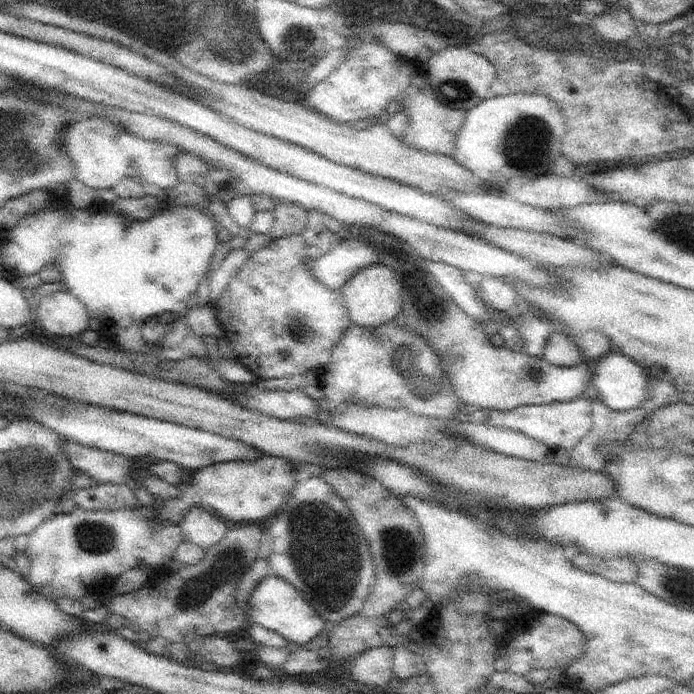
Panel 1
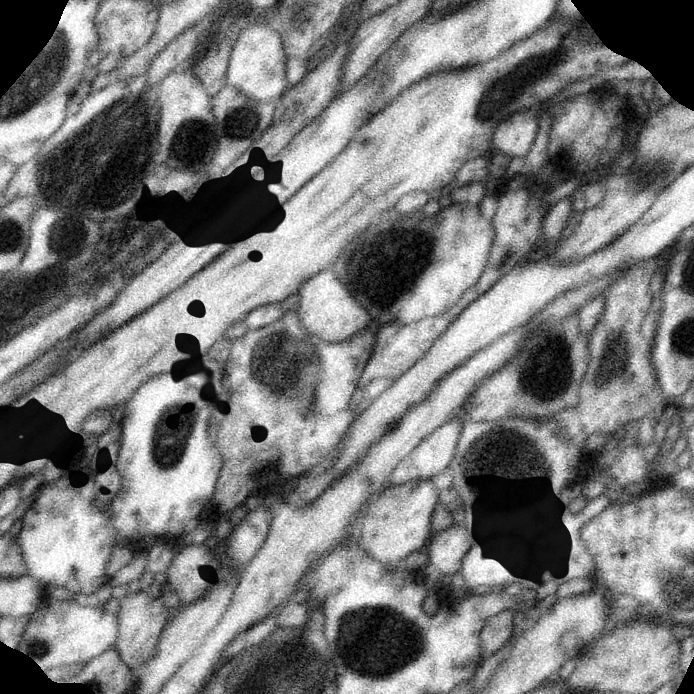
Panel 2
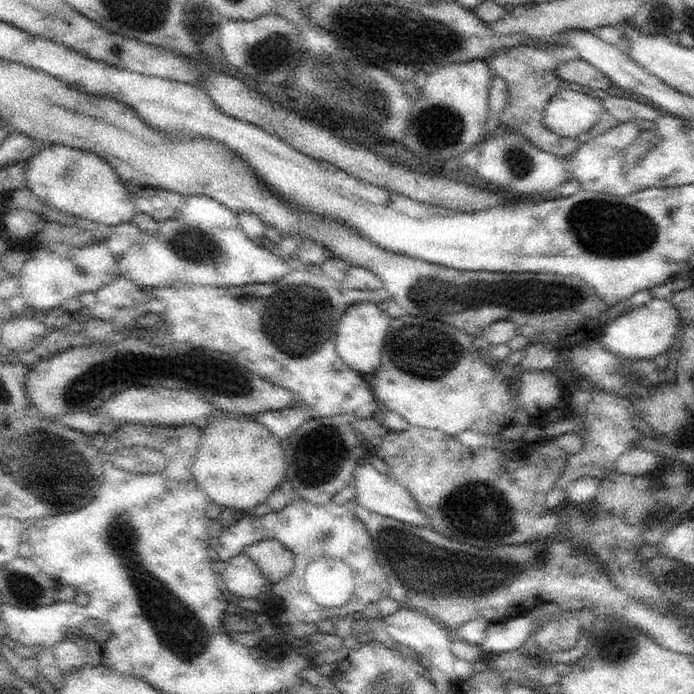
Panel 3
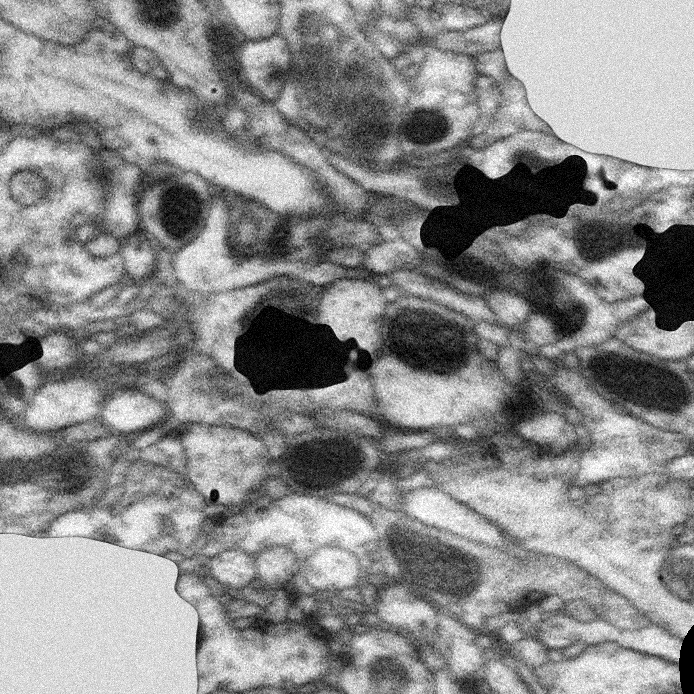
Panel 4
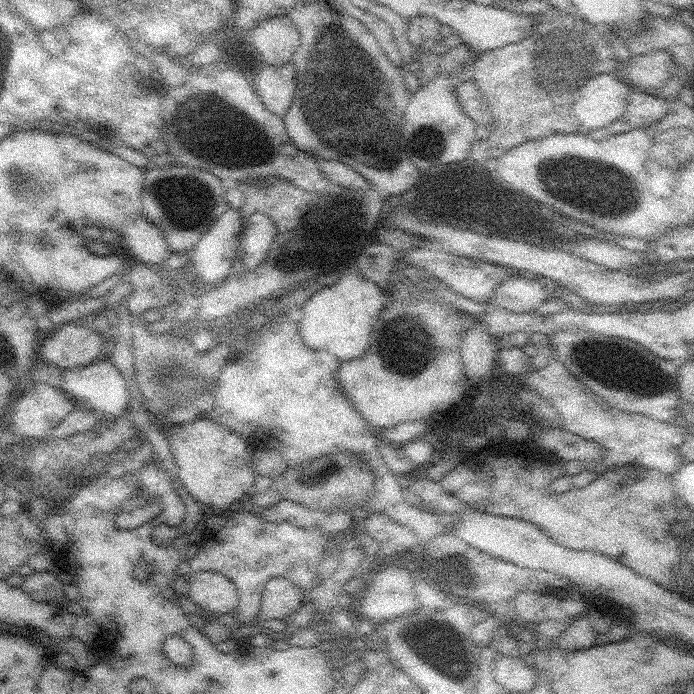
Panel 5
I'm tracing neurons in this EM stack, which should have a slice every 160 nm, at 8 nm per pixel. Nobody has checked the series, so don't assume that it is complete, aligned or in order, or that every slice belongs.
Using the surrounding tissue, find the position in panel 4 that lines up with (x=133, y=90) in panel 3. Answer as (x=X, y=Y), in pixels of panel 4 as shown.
(x=145, y=99)

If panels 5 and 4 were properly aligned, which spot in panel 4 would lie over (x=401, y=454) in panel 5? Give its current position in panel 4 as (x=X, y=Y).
(x=423, y=451)

